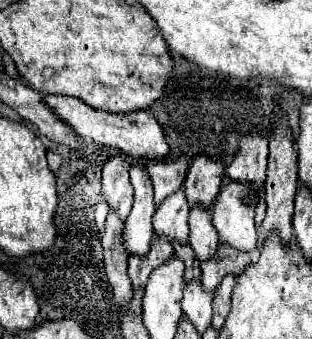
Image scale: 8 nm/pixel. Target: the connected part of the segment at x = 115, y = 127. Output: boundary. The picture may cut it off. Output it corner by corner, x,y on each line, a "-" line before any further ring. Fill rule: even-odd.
45,95
43,103
63,121
67,123
79,137
89,137
99,145
107,147
117,147
125,155
131,157
143,157
143,159
163,159
169,149
167,141
163,137
163,129
159,123
145,111
131,111
131,113
107,113
107,111
97,111
83,103
77,97
65,97
65,95

